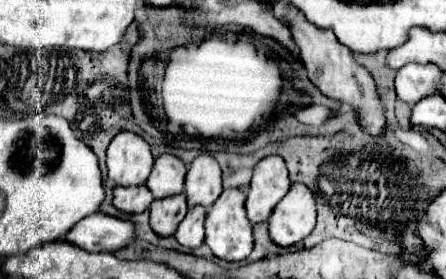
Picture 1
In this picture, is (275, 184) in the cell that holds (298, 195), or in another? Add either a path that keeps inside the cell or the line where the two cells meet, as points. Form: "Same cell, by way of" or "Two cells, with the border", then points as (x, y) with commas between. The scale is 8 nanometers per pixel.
Two cells, with the border (267, 221), (273, 213), (275, 206), (291, 189), (292, 183)

